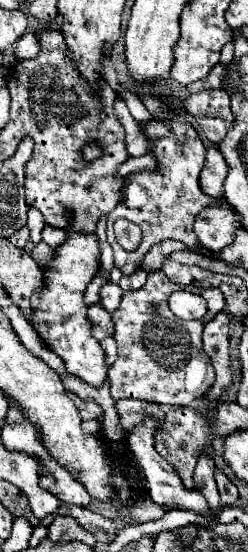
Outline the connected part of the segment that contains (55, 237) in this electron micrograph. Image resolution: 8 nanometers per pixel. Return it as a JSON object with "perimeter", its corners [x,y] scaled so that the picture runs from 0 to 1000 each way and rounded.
{"perimeter":[[[185,408],[177,411],[177,418],[169,418],[169,433],[202,444],[202,447],[242,447],[258,437],[266,437],[266,418],[258,415],[226,415],[226,411],[202,411],[202,408]]]}

